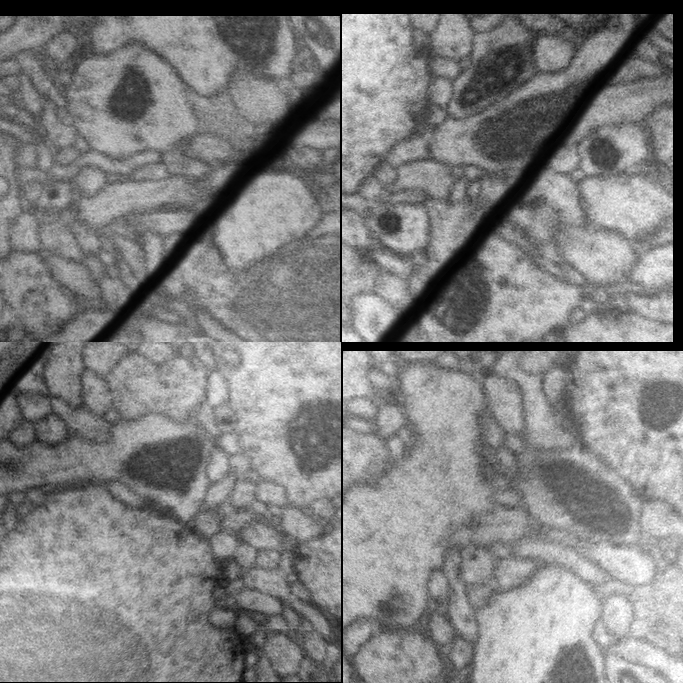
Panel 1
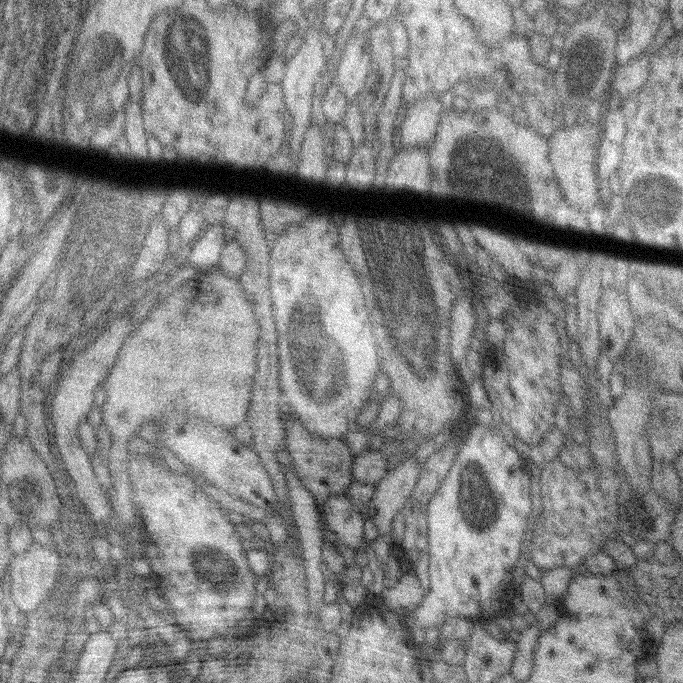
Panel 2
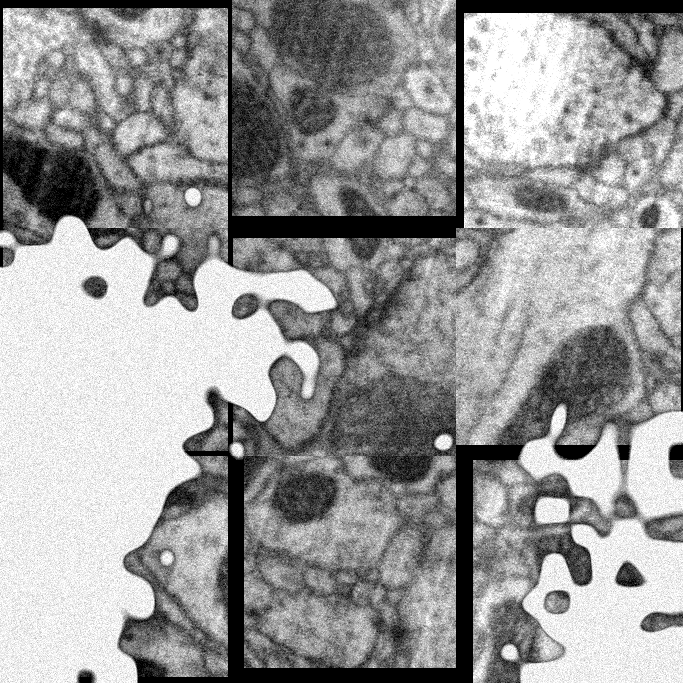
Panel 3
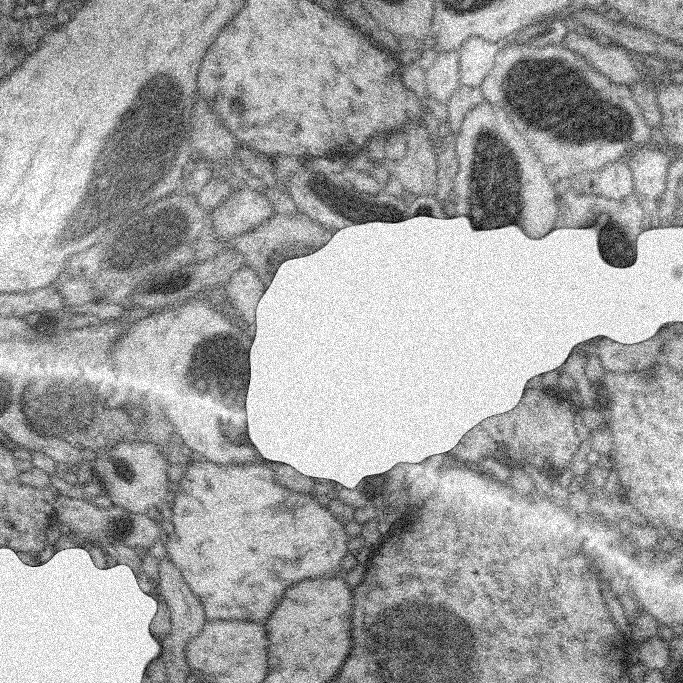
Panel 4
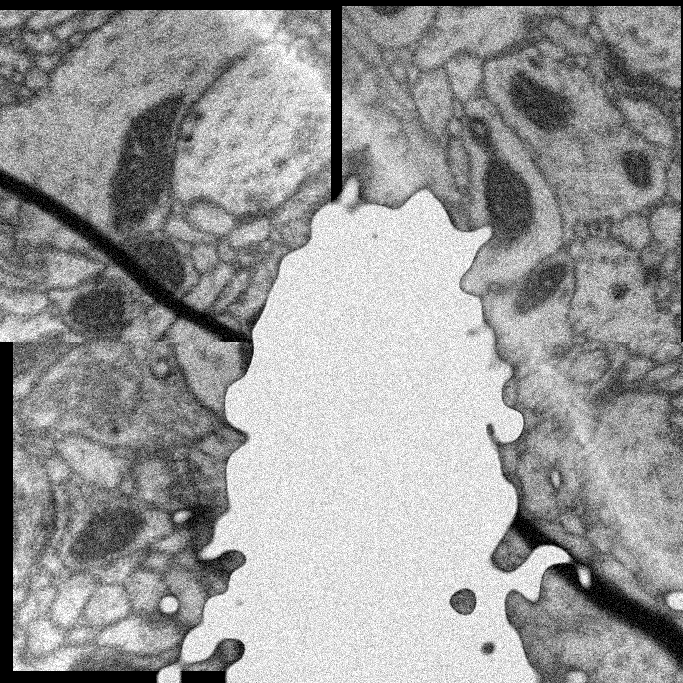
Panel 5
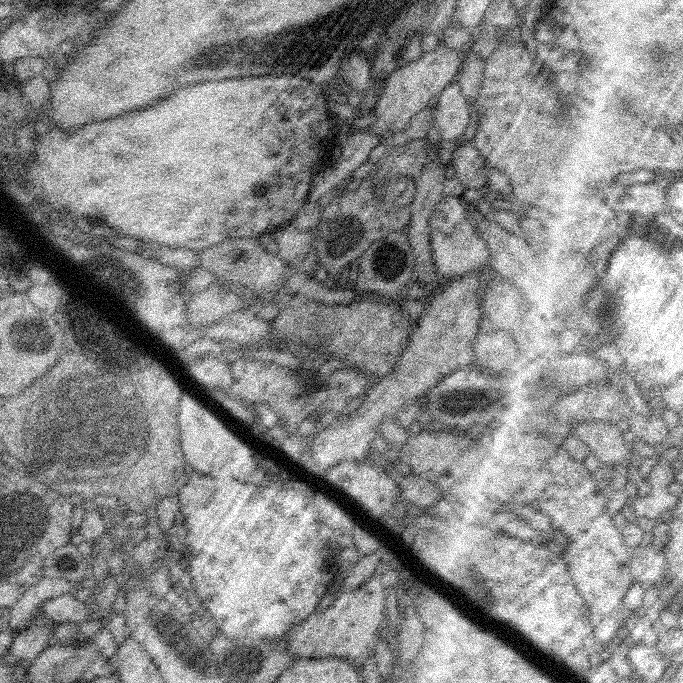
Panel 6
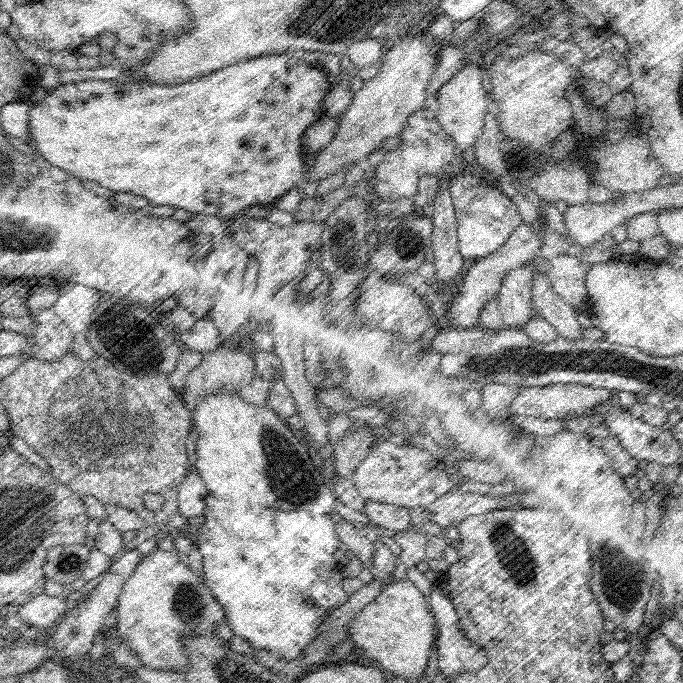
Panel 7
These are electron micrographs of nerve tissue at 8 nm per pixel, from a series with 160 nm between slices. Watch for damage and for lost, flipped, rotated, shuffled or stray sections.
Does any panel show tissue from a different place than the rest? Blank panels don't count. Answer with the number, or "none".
2

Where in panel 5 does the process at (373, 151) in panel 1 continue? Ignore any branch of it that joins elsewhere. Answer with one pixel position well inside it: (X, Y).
(269, 124)

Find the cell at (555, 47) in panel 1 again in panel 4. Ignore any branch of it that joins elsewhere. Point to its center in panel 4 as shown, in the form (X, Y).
(608, 59)

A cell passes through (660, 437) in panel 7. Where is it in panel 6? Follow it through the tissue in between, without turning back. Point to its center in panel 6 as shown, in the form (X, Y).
(607, 443)

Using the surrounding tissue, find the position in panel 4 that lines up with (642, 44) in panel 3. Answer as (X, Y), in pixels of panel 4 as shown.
(410, 45)

